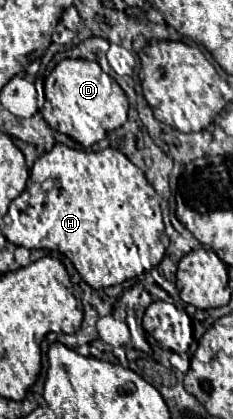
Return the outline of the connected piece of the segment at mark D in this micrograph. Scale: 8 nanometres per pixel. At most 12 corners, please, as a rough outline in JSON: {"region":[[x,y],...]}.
{"region":[[62,59],[39,109],[82,147],[126,123],[126,93],[96,61]]}

